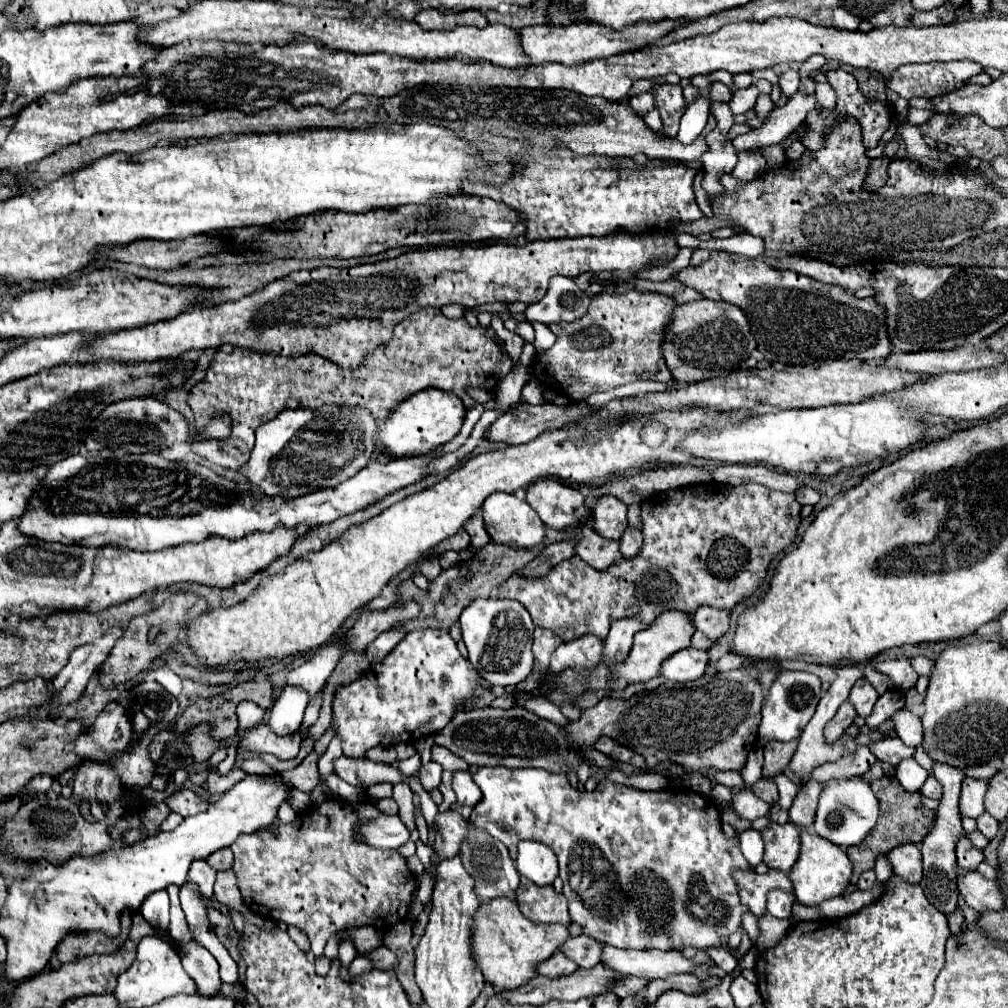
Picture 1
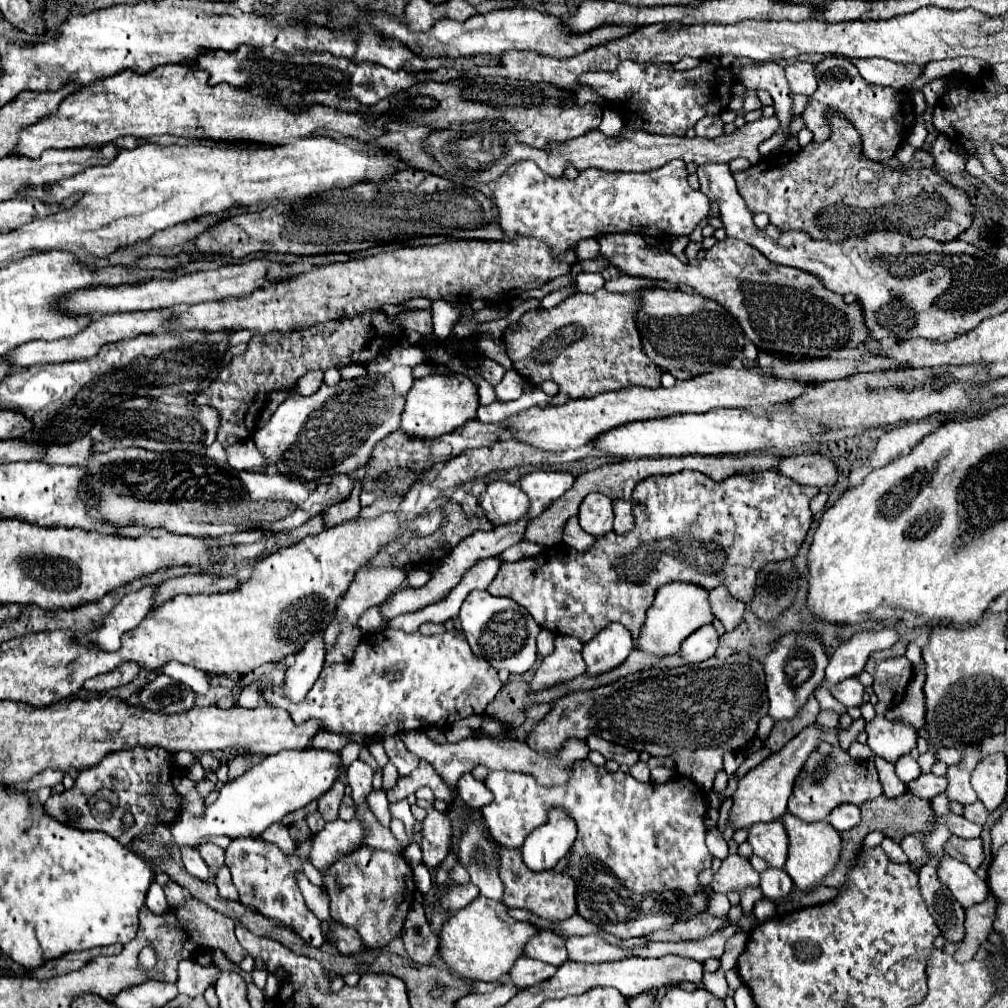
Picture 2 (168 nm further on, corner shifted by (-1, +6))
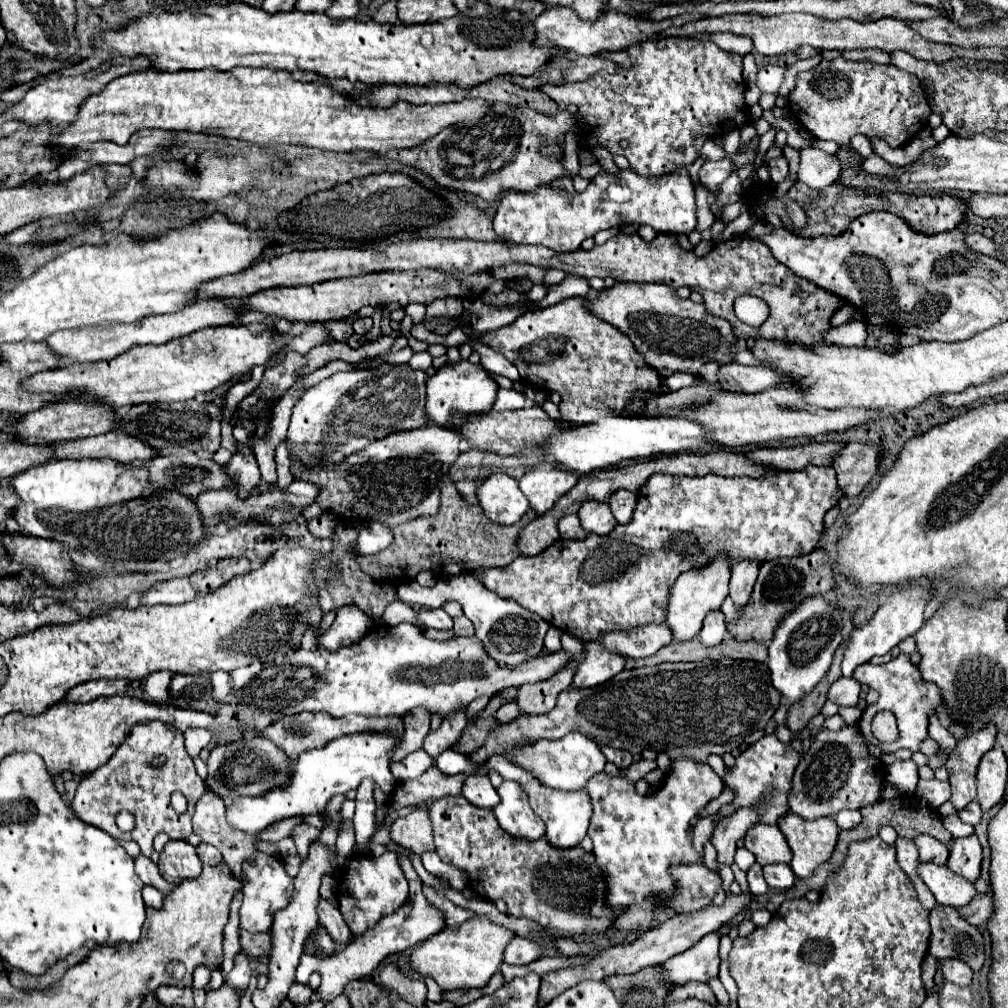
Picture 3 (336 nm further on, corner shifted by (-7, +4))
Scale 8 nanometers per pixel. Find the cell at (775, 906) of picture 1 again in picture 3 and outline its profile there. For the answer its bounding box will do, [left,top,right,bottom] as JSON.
[764,864,796,892]

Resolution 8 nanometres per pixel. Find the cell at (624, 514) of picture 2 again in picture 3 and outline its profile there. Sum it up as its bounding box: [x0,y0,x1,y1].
[610,490,636,524]

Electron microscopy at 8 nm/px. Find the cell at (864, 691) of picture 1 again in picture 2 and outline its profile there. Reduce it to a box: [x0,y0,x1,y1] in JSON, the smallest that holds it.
[830,678,864,708]

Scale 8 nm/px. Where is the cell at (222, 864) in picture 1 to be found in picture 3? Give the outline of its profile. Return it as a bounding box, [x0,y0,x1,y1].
[196,842,222,866]

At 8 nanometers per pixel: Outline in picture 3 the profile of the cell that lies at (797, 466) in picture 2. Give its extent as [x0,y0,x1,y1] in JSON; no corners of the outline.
[834,442,882,498]

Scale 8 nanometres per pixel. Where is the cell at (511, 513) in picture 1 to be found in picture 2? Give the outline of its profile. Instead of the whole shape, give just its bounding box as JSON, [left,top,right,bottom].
[480,480,530,526]

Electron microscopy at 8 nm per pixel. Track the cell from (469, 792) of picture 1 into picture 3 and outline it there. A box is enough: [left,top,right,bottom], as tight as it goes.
[462,776,500,808]

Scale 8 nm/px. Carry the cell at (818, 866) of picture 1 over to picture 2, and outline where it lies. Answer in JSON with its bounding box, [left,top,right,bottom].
[782,814,842,892]

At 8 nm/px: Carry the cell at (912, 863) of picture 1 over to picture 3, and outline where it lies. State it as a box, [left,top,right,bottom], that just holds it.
[916,836,948,864]

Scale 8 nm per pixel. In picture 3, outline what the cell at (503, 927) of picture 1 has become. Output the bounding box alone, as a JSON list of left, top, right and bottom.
[408,916,514,990]

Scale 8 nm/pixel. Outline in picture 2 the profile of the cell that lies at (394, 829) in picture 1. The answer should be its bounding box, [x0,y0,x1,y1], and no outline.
[312,818,366,870]

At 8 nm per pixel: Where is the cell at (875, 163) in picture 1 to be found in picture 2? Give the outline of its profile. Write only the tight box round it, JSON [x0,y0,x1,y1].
[802,58,916,162]

